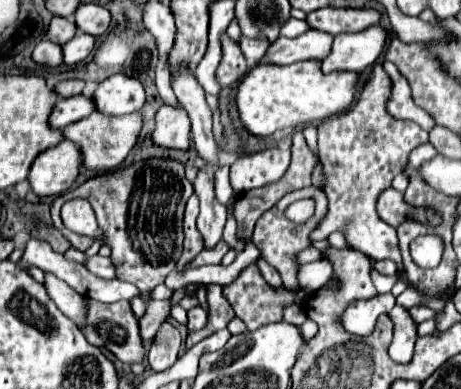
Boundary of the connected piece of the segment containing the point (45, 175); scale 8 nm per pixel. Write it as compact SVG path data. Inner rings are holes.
M72 140L44 150L32 164L30 184L38 196L58 196L70 190L82 168L82 152Z

